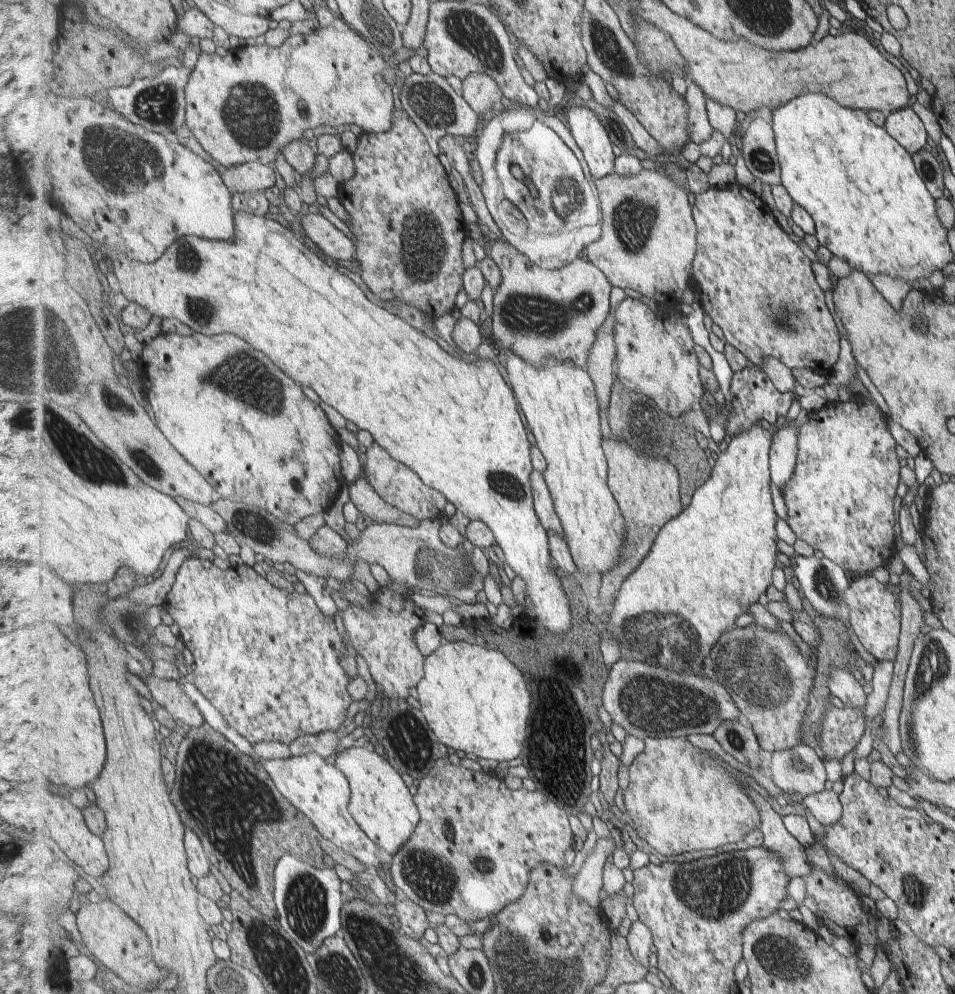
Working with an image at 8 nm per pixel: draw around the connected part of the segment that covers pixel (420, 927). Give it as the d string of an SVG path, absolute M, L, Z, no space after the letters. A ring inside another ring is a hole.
M404 897L402 902L396 902L394 906L397 909L402 929L408 933L410 938L420 940L425 944L424 938L427 930L432 926L426 909L407 897Z

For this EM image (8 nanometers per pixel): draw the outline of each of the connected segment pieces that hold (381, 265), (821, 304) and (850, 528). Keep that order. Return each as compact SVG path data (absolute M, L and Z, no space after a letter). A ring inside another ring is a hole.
M404 108L396 110L392 130L360 133L360 146L354 152L358 174L350 182L340 185L338 197L349 212L346 222L357 236L357 258L364 269L364 280L381 300L403 301L433 318L451 314L460 290L464 289L464 272L469 267L462 259L468 237L467 224L460 209L462 200L456 199L460 196L452 188L448 172L438 158L435 141L429 134L424 134Z
M738 183L732 187L714 187L712 190L695 194L694 220L696 220L696 226L698 226L698 254L696 254L696 260L694 260L692 275L695 276L695 281L700 285L702 293L700 301L703 304L703 308L713 319L713 322L723 329L727 342L740 350L749 359L750 365L764 366L766 364L766 358L774 356L780 358L791 369L811 368L819 374L829 376L834 372L836 365L839 364L843 346L843 336L840 333L840 328L838 328L838 322L834 323L834 312L828 306L828 298L830 298L830 295L824 292L824 288L816 280L816 272L814 272L814 261L812 261L812 258L778 224L778 220L776 220L776 216L774 216L774 212L768 204L762 200L762 206L758 206L758 202L754 202L750 196L756 196L756 194L750 192L749 188L741 186Z
M859 395L851 398L849 402L829 404L824 410L811 413L809 421L804 423L800 429L800 454L796 472L790 480L790 484L782 492L788 508L787 522L797 535L798 540L802 539L809 542L814 548L821 550L826 557L843 566L844 570L864 572L867 576L880 568L880 564L888 562L894 556L894 530L892 528L896 524L896 518L894 518L894 502L892 500L894 500L894 494L896 494L896 488L898 488L898 482L900 482L898 480L900 462L898 462L898 456L896 456L896 442L890 436L890 430L888 430L888 424L886 424L884 417L880 412L880 406L873 398Z

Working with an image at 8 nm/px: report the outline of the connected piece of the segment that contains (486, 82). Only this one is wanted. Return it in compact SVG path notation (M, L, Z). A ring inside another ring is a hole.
M473 72L463 81L465 98L476 109L480 116L487 112L496 112L494 106L506 97L502 84L489 74Z

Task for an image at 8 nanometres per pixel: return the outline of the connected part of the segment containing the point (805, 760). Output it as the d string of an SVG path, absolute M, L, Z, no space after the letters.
M805 744L792 750L776 751L773 753L771 764L772 780L787 796L792 796L794 792L797 792L807 798L826 790L828 772L826 772L824 761L822 754L818 754L812 746Z

